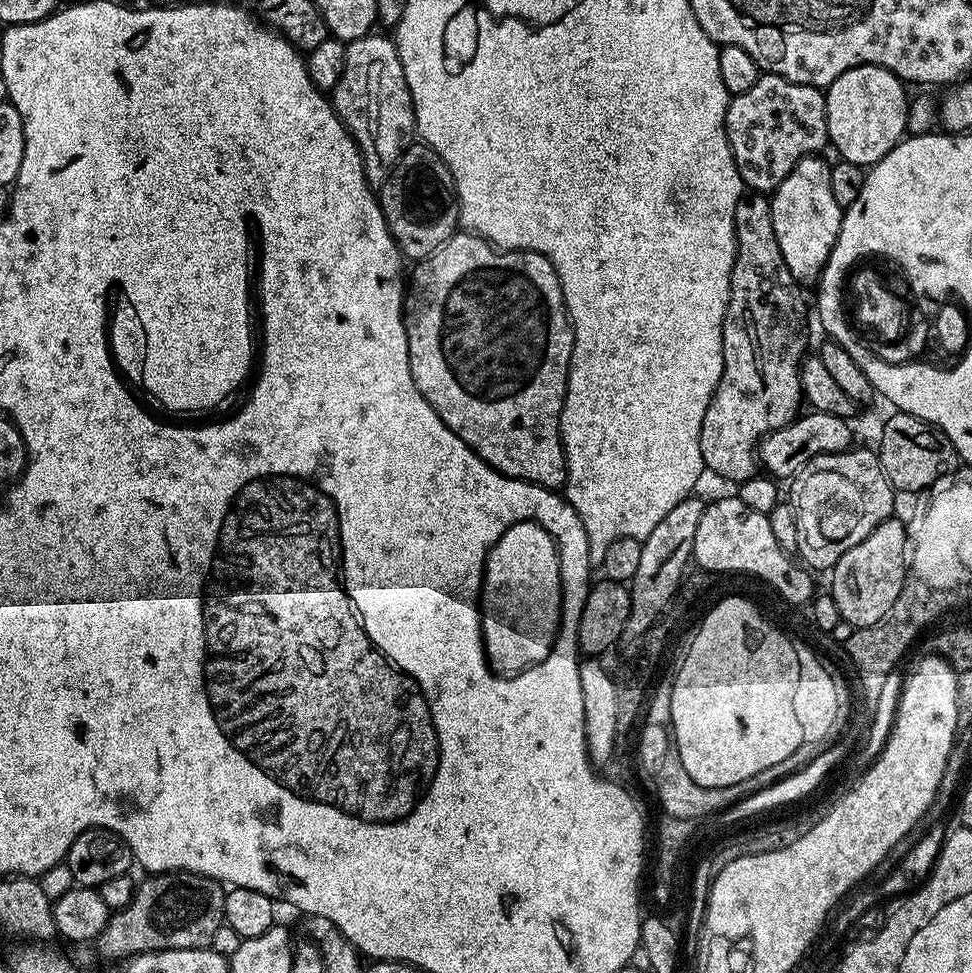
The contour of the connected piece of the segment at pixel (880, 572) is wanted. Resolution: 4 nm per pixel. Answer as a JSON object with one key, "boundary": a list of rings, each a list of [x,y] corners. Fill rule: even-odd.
{"boundary":[[[897,518],[884,520],[858,546],[850,546],[831,569],[830,594],[840,611],[840,619],[850,622],[853,629],[874,626],[892,609],[902,590],[906,575],[906,553],[909,551],[905,521]]]}

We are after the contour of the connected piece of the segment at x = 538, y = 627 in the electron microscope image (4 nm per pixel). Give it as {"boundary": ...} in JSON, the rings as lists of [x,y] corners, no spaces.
{"boundary":[[[523,520],[510,526],[510,530],[506,530],[506,534],[502,534],[498,542],[494,542],[484,563],[484,586],[480,593],[480,633],[484,639],[484,654],[488,657],[488,667],[497,674],[515,674],[524,668],[541,664],[546,654],[550,654],[556,635],[560,633],[560,601],[560,552],[556,549],[556,539],[541,524],[532,520]]]}

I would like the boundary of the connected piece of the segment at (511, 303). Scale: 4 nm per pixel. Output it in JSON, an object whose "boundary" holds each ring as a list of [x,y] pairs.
{"boundary":[[[457,231],[441,248],[434,250],[424,260],[419,261],[411,269],[410,279],[404,293],[404,325],[406,326],[406,342],[410,358],[410,374],[426,402],[434,406],[438,418],[478,454],[494,470],[503,476],[515,480],[525,480],[531,484],[540,484],[544,488],[560,490],[568,479],[568,467],[564,457],[564,447],[560,441],[560,415],[564,399],[568,393],[568,367],[572,357],[572,325],[568,319],[568,311],[562,298],[562,286],[558,282],[558,274],[554,274],[554,266],[542,254],[537,252],[518,252],[501,250],[476,236],[472,232]]]}

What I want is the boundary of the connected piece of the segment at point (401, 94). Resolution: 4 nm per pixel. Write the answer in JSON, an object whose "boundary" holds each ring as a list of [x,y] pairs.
{"boundary":[[[376,35],[347,41],[346,66],[342,66],[342,78],[338,78],[330,93],[332,109],[340,115],[341,122],[360,147],[364,173],[373,190],[384,185],[398,158],[416,136],[410,86],[406,86],[395,39]]]}

